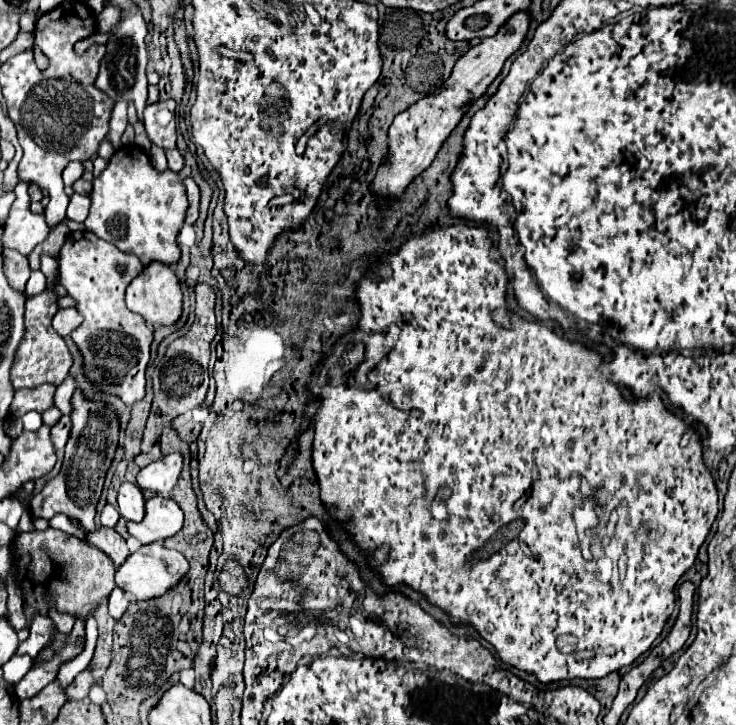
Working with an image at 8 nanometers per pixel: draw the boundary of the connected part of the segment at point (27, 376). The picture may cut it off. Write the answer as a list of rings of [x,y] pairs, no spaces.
[[[59,276],[53,284],[49,284],[41,294],[27,298],[25,302],[25,336],[17,346],[15,360],[11,366],[11,386],[15,390],[19,388],[37,388],[41,384],[53,384],[59,386],[73,366],[73,354],[69,352],[65,340],[51,328],[51,318],[59,312],[55,286],[59,284]]]

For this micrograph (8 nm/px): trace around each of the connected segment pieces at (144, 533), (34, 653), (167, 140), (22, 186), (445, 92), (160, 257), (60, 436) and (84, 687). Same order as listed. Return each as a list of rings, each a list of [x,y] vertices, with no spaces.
[[[157,494],[147,500],[145,508],[147,508],[147,514],[145,514],[143,522],[139,522],[139,524],[127,522],[129,534],[135,536],[137,540],[141,540],[143,544],[165,540],[181,530],[183,512],[175,500]]]
[[[35,614],[31,618],[29,638],[21,642],[19,654],[29,654],[33,660],[37,660],[37,656],[53,642],[53,638],[55,638],[55,622],[47,616]]]
[[[155,102],[151,106],[145,108],[145,114],[143,114],[143,122],[145,122],[145,130],[147,130],[147,136],[153,144],[169,150],[169,148],[175,148],[175,120],[171,120],[167,126],[161,126],[157,122],[157,112],[163,110],[165,106],[161,102]]]
[[[19,182],[15,186],[17,200],[11,206],[11,212],[9,212],[9,218],[7,218],[7,226],[5,226],[5,232],[3,232],[5,248],[17,248],[26,257],[49,234],[49,228],[47,228],[43,216],[41,214],[33,214],[29,210],[27,188],[29,188],[27,182]]]
[[[529,12],[513,14],[493,38],[483,38],[477,46],[473,46],[457,60],[453,74],[441,90],[427,98],[421,98],[417,104],[395,116],[389,128],[389,158],[381,164],[377,178],[371,184],[371,192],[377,194],[377,202],[385,200],[385,196],[401,196],[407,184],[411,184],[411,180],[433,162],[445,138],[461,122],[467,106],[487,92],[489,84],[501,74],[505,60],[521,48],[529,30],[529,22]]]
[[[129,144],[115,150],[103,174],[93,180],[91,210],[85,226],[101,240],[135,254],[145,266],[151,262],[173,266],[181,258],[177,234],[185,222],[185,212],[187,196],[177,174],[155,170],[149,156],[139,146]]]
[[[63,416],[53,428],[51,428],[51,442],[55,444],[57,450],[65,448],[67,438],[69,438],[69,430],[71,430],[71,418]]]
[[[85,668],[85,670],[79,672],[77,678],[67,686],[67,698],[69,698],[69,700],[83,700],[83,698],[87,698],[91,686],[95,686],[95,684],[97,684],[97,680],[93,678],[91,670]]]

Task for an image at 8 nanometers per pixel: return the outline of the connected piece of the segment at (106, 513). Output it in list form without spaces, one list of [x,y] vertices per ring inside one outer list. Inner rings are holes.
[[[107,504],[107,506],[103,508],[103,512],[101,512],[101,524],[113,528],[113,526],[117,524],[117,520],[119,520],[119,512],[117,512],[111,504]]]

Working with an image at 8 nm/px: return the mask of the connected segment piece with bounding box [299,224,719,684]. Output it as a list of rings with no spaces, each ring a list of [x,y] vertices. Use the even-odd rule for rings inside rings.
[[[465,224],[437,226],[425,232],[411,234],[399,246],[397,252],[385,256],[383,264],[373,266],[365,274],[365,278],[361,278],[355,284],[355,302],[361,308],[361,328],[385,332],[391,324],[397,324],[401,328],[397,348],[389,354],[389,358],[383,364],[379,364],[379,380],[375,382],[377,390],[357,388],[353,384],[353,378],[349,376],[349,372],[357,370],[365,360],[363,344],[353,344],[349,350],[345,350],[343,372],[347,376],[347,382],[339,386],[311,384],[309,390],[315,400],[307,402],[299,430],[301,432],[309,430],[311,422],[315,426],[311,458],[313,458],[313,470],[317,476],[317,482],[319,482],[319,498],[323,506],[327,508],[327,512],[345,528],[347,538],[361,550],[375,550],[383,544],[389,546],[387,562],[381,566],[375,566],[373,570],[375,574],[381,576],[381,580],[387,586],[405,584],[413,588],[415,592],[423,594],[423,598],[429,604],[437,606],[449,616],[451,624],[473,626],[477,634],[497,650],[499,658],[505,664],[521,672],[533,674],[541,684],[573,680],[573,678],[595,680],[623,666],[631,666],[643,652],[651,648],[651,644],[663,632],[663,626],[675,608],[675,594],[673,594],[675,584],[695,564],[697,552],[701,544],[705,542],[711,530],[711,524],[717,518],[719,494],[717,494],[713,474],[707,470],[707,466],[703,466],[701,454],[695,458],[695,454],[679,446],[679,440],[683,432],[687,430],[687,424],[683,422],[683,418],[677,418],[677,414],[671,414],[663,406],[659,394],[653,394],[647,400],[625,400],[623,394],[617,390],[617,386],[603,372],[603,356],[593,350],[587,350],[585,346],[573,340],[563,338],[553,328],[539,326],[537,332],[505,330],[512,328],[512,313],[507,308],[503,308],[507,306],[505,296],[507,296],[509,278],[505,274],[505,268],[499,266],[489,256],[491,246],[493,246],[493,240],[487,228],[475,228],[475,226],[465,226]],[[583,480],[587,480],[587,484],[591,486],[599,486],[595,494],[595,498],[603,502],[603,506],[595,508],[599,518],[603,518],[603,522],[615,520],[615,532],[611,538],[607,538],[603,546],[603,554],[613,564],[611,576],[607,578],[607,582],[601,580],[597,560],[583,558],[575,520],[571,518],[571,508],[579,508],[583,504],[583,492],[581,492]],[[443,484],[453,488],[453,496],[449,498],[449,518],[439,522],[439,520],[433,520],[431,514],[425,512],[423,488],[427,492],[427,500],[433,500],[437,496],[439,486]],[[563,634],[573,634],[577,638],[577,646],[569,654],[559,652],[555,644],[557,638]]]

